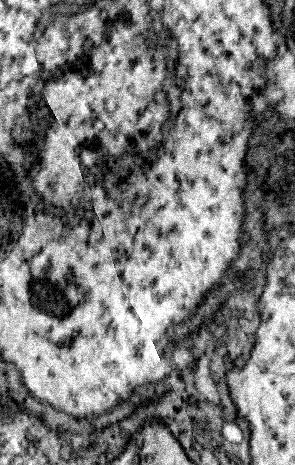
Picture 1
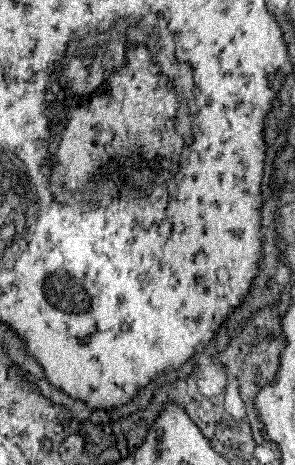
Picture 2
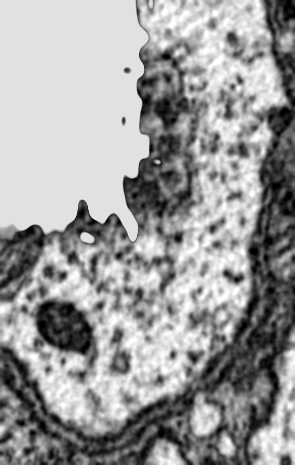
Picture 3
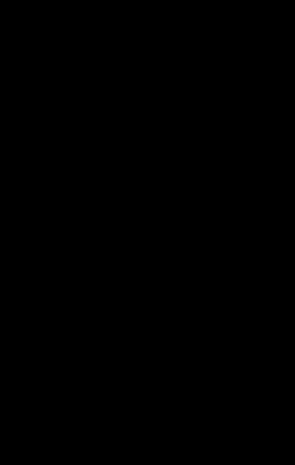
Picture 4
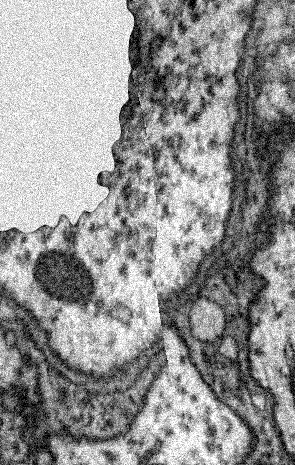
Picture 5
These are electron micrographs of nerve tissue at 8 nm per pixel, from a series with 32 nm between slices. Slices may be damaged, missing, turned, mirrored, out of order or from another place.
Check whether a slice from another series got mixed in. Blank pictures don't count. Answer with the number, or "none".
none

